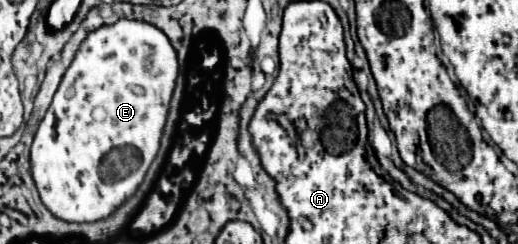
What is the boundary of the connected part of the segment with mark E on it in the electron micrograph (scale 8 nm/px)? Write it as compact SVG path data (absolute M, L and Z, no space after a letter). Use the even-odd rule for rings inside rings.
M123 17L111 25L101 25L85 37L67 67L31 145L33 181L41 201L57 219L93 223L113 215L135 195L159 151L177 71L177 51L169 37L147 21Z

